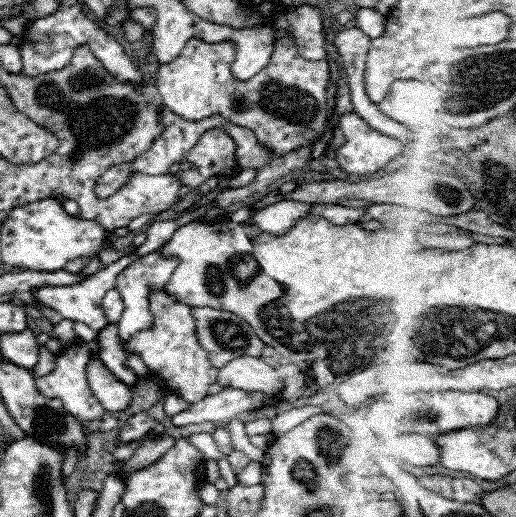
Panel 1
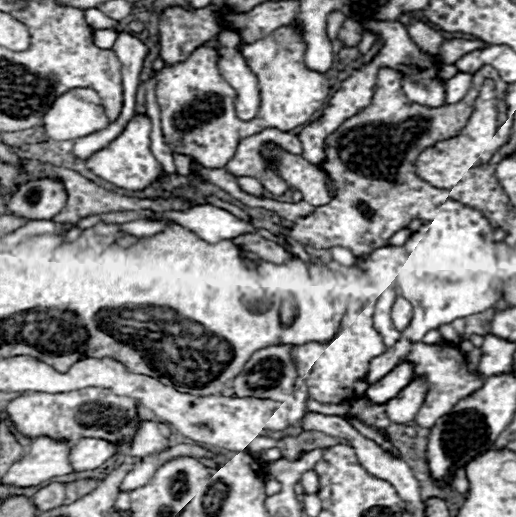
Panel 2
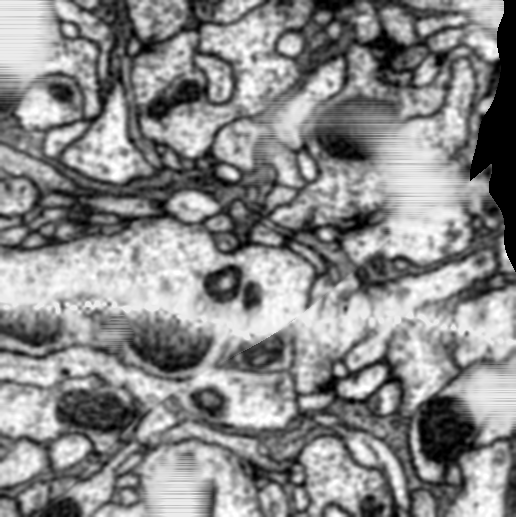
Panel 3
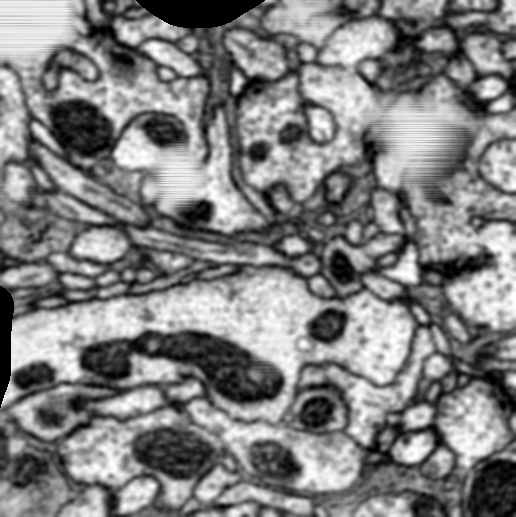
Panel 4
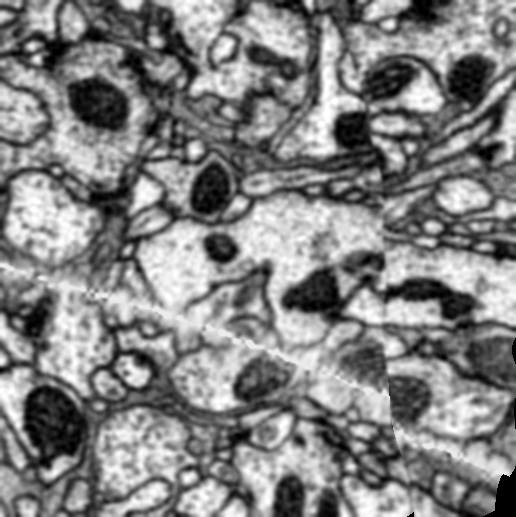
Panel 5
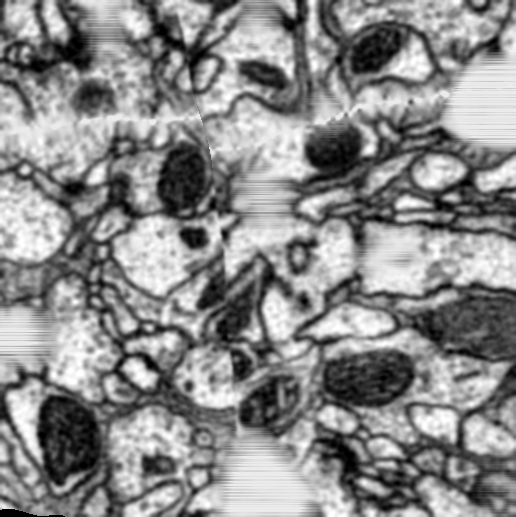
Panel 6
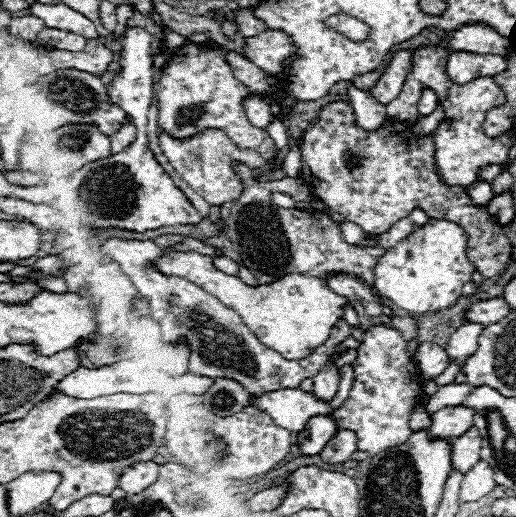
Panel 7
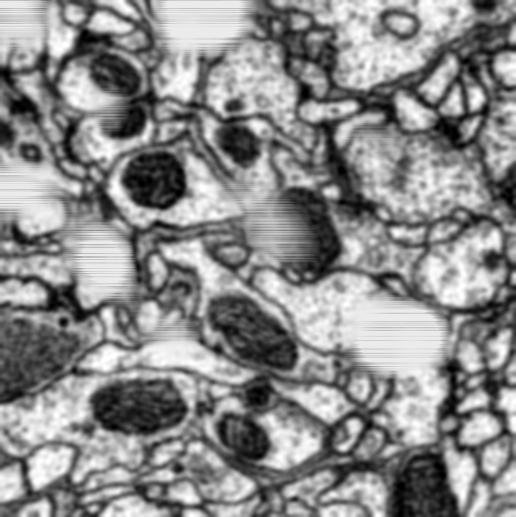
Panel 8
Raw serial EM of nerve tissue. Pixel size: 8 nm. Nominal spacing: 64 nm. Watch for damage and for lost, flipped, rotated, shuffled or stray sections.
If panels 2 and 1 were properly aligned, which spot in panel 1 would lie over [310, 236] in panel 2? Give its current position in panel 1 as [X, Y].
[164, 206]

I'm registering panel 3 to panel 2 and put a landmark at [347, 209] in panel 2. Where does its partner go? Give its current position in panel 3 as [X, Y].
[324, 190]

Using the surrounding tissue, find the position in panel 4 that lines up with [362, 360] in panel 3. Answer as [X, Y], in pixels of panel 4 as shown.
[420, 419]

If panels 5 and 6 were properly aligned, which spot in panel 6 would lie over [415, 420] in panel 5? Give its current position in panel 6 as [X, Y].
[404, 391]

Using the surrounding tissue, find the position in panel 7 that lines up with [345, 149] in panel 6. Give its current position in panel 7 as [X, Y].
[96, 193]

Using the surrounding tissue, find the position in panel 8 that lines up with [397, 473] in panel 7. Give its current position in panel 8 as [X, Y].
[429, 470]

